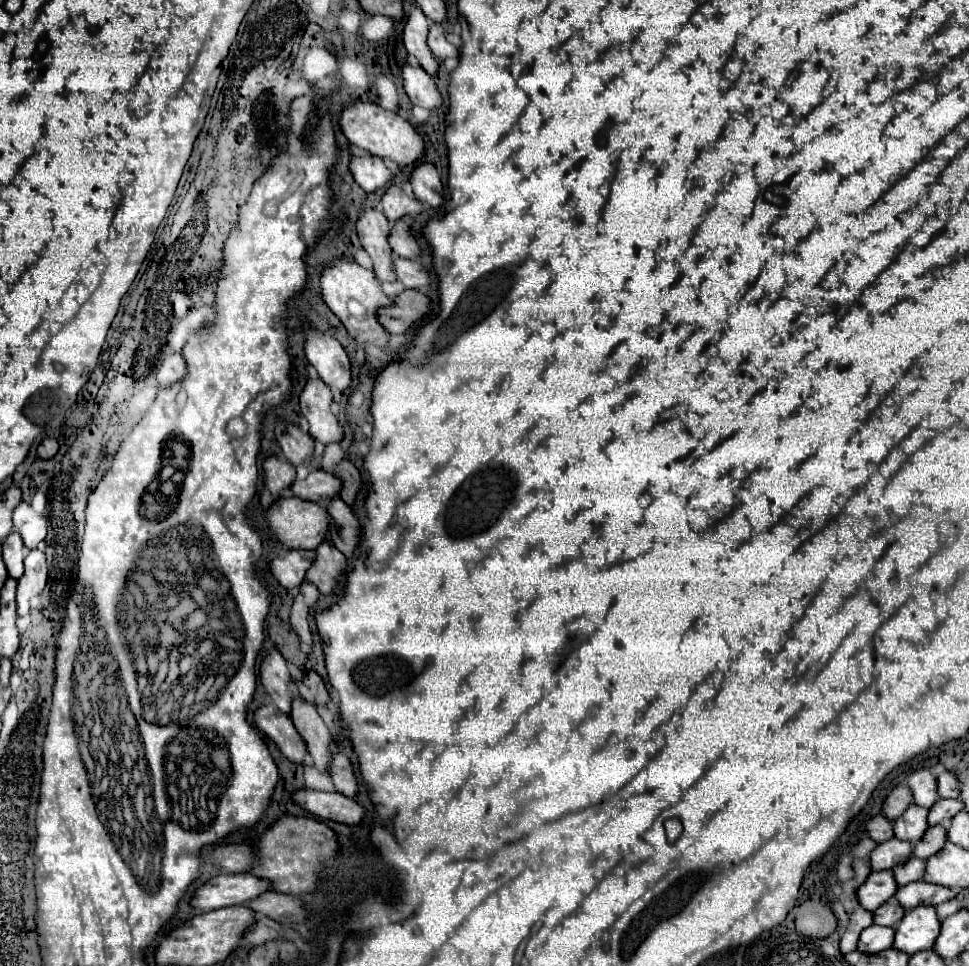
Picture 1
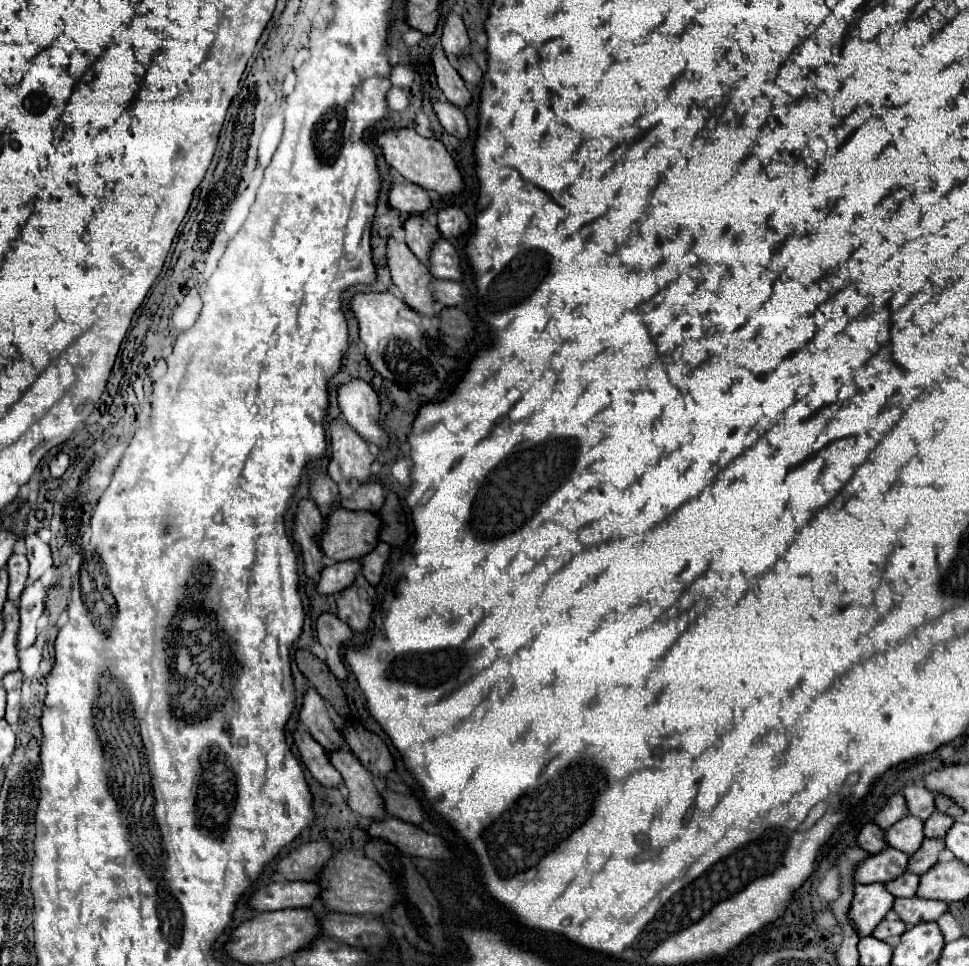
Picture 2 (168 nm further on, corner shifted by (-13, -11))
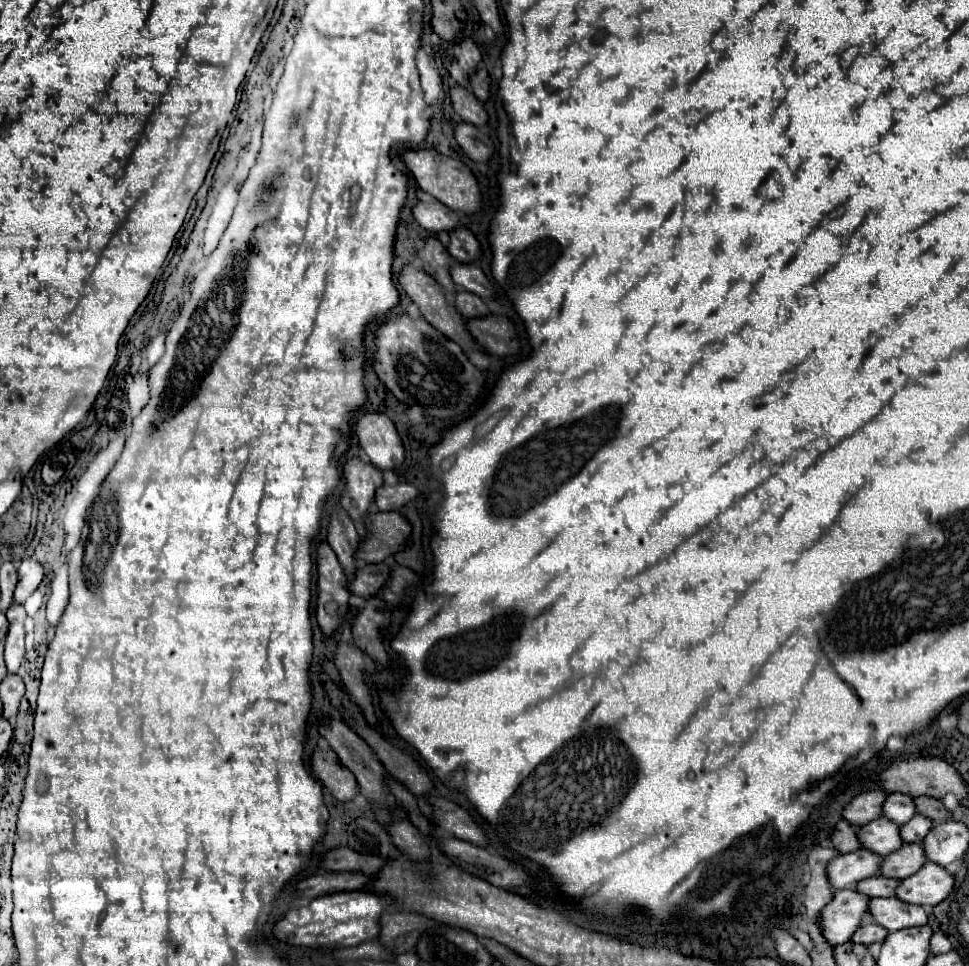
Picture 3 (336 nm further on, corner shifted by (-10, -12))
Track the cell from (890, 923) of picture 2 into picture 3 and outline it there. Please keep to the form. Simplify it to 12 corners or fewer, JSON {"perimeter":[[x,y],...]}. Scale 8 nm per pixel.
{"perimeter":[[865,916],[851,942],[867,946],[883,941],[887,930]]}

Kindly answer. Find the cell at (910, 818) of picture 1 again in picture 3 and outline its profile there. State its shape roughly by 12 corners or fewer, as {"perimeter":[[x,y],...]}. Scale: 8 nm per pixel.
{"perimeter":[[883,816],[857,828],[861,846],[887,856],[903,846]]}

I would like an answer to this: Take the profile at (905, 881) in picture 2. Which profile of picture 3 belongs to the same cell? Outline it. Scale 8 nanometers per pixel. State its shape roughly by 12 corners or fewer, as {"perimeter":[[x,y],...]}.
{"perimeter":[[867,878],[857,882],[855,890],[875,898],[893,896],[897,880]]}

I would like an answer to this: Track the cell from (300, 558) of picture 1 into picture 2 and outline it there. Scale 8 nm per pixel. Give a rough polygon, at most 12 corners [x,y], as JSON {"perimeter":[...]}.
{"perimeter":[[340,561],[320,571],[318,593],[338,593],[360,569],[358,561]]}

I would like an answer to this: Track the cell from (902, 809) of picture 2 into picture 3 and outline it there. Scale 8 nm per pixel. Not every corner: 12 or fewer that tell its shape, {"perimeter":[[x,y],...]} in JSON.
{"perimeter":[[883,790],[857,794],[843,810],[851,826],[881,816]]}

